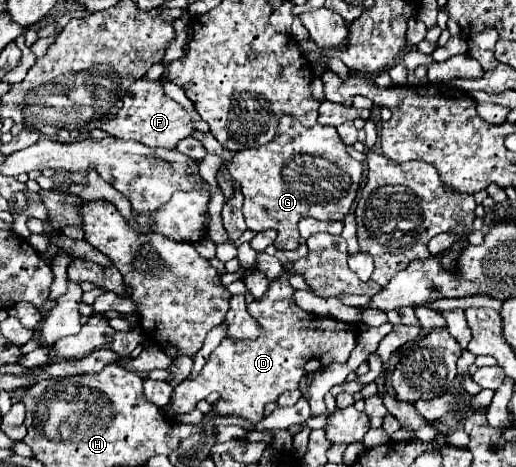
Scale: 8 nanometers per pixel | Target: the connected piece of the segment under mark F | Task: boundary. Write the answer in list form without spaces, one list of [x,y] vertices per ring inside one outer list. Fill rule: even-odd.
[[[144,78],[132,82],[128,90],[122,96],[122,108],[118,114],[106,122],[100,122],[100,130],[104,130],[110,138],[122,138],[122,140],[136,140],[140,144],[146,144],[150,148],[166,148],[176,150],[178,142],[182,138],[192,136],[196,130],[194,120],[186,108],[176,104],[172,98],[166,96],[162,88],[162,80],[148,82]]]

